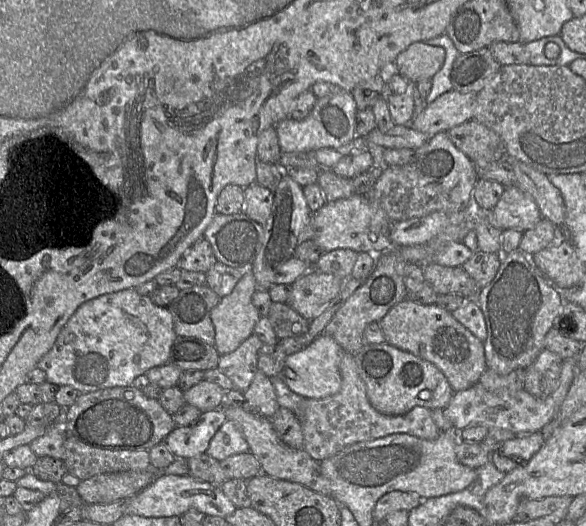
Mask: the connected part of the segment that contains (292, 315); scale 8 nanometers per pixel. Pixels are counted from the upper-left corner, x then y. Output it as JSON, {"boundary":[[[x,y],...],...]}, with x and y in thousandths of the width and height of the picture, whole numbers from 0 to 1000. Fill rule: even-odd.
{"boundary":[[[464,574],[456,603],[474,646],[520,637],[527,624],[529,610],[490,576]]]}

